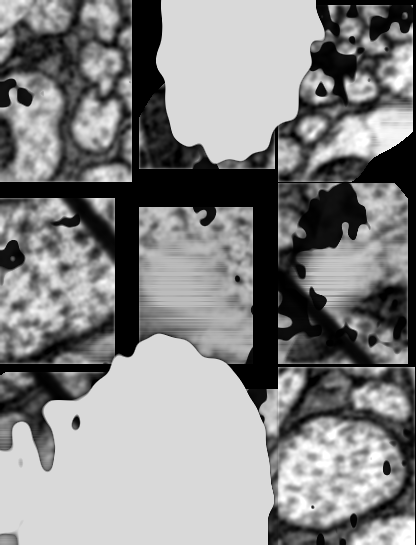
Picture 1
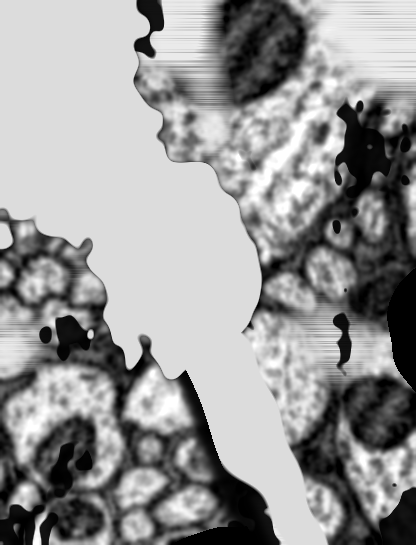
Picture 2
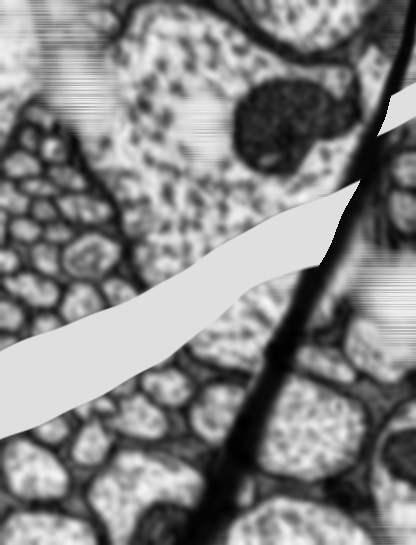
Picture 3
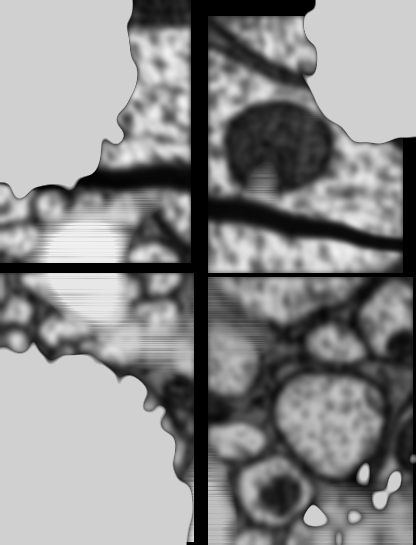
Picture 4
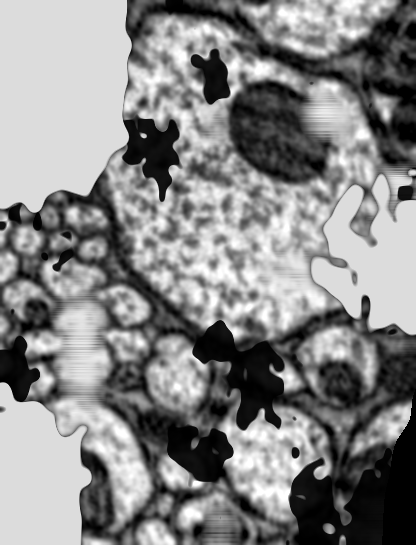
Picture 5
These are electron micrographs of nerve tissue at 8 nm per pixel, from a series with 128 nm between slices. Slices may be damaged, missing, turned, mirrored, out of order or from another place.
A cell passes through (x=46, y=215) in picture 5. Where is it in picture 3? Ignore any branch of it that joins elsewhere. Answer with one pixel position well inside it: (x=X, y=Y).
(x=43, y=211)

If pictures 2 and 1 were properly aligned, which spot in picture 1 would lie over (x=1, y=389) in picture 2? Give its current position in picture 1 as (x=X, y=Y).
(x=84, y=145)

